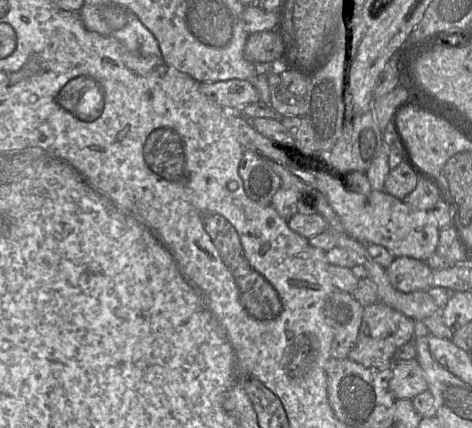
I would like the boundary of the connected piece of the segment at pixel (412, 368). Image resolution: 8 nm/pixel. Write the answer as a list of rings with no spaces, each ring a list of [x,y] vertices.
[[[417,359],[394,361],[392,371],[389,390],[396,400],[412,400],[416,395],[428,390],[424,372]]]

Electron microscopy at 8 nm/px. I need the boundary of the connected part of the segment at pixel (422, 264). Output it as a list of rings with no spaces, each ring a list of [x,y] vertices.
[[[395,257],[394,261],[388,268],[385,268],[392,286],[404,293],[414,291],[428,291],[432,287],[432,269],[426,261],[417,260],[411,257]]]

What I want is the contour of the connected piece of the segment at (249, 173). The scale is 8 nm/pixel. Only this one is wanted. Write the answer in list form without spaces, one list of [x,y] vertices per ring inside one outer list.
[[[244,149],[239,175],[243,180],[247,196],[263,206],[271,205],[274,194],[282,187],[282,180],[271,168],[270,162],[252,150]]]

